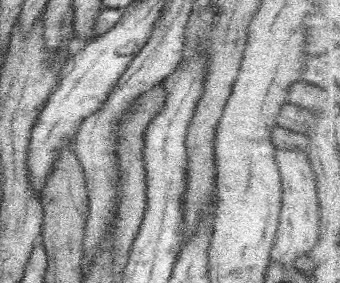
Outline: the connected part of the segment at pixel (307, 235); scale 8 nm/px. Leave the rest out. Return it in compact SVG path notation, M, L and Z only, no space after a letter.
M275 150L274 163L280 176L280 211L278 226L269 256L273 262L289 265L296 256L305 255L317 242L319 205L310 162L303 151Z

